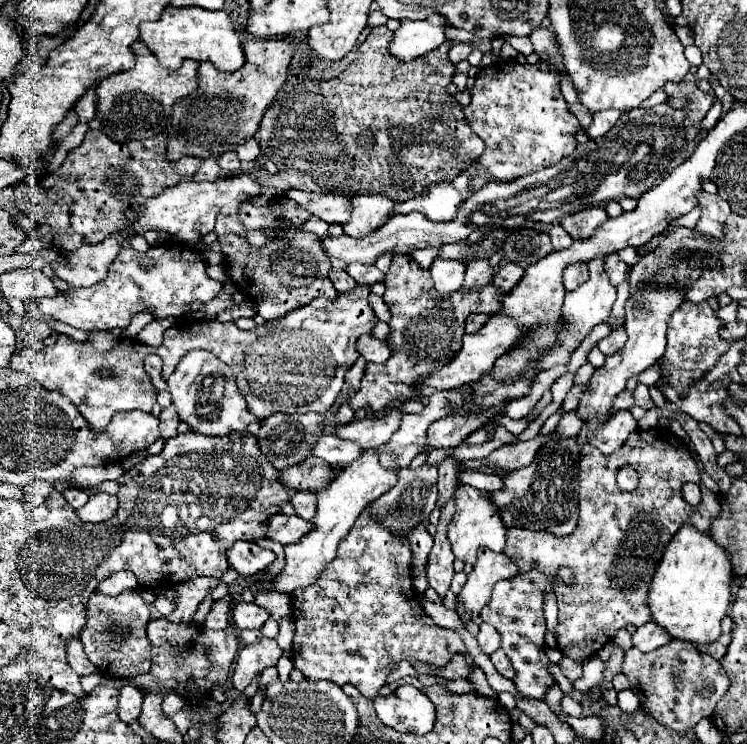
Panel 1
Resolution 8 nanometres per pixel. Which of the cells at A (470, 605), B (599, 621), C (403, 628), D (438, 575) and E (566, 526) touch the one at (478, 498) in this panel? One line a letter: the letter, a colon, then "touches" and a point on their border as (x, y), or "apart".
A: touches (487, 548)
B: touches (505, 539)
C: apart
D: touches (447, 529)
E: touches (498, 509)

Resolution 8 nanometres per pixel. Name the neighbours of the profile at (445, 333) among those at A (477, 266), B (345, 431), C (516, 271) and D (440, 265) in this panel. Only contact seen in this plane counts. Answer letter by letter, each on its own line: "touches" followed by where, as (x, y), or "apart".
A: touches (475, 288)
B: touches (397, 405)
C: touches (497, 287)
D: touches (437, 289)

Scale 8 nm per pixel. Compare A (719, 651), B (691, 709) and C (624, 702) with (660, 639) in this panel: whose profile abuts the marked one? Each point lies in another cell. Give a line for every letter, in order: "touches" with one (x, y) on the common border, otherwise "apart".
A: apart
B: touches (652, 650)
C: apart

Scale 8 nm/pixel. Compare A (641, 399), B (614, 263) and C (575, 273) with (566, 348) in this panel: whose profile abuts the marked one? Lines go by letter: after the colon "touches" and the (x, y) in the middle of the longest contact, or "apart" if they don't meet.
A: apart
B: touches (607, 274)
C: touches (584, 282)

